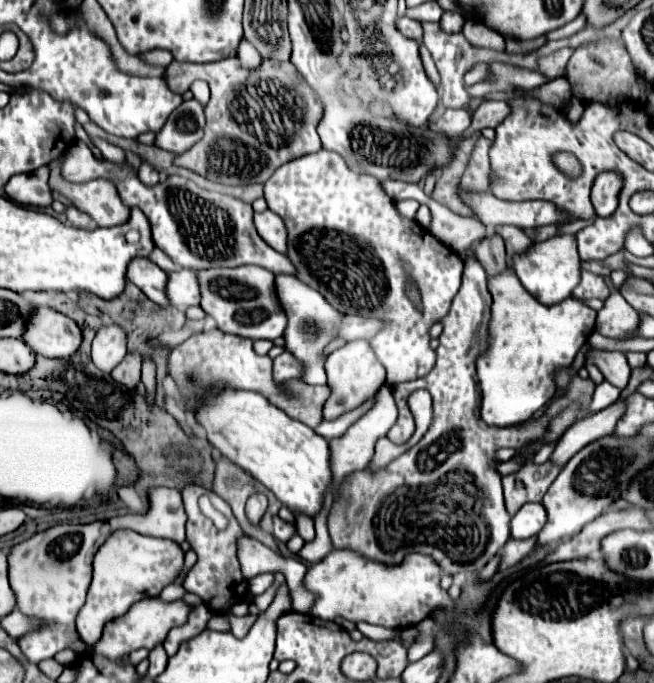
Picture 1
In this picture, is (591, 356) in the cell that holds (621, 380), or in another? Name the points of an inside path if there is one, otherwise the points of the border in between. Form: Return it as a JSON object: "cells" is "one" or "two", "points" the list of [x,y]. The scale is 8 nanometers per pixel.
{"cells":"one","points":[[609,357]]}

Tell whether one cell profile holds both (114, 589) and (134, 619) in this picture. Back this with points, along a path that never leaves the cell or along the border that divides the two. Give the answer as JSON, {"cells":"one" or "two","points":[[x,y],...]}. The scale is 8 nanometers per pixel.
{"cells":"two","points":[[106,626],[108,621],[127,613],[134,603],[146,597],[153,597]]}

